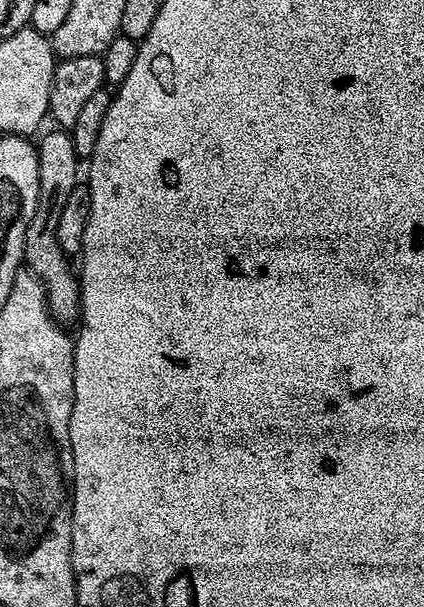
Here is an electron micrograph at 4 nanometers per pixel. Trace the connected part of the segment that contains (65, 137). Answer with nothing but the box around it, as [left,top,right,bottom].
[24,130,82,321]

